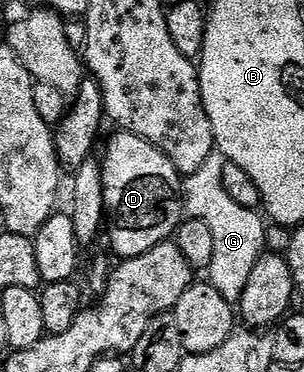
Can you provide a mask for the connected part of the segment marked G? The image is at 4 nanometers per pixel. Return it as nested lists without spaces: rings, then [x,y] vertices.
[[[212,164],[201,166],[194,174],[188,175],[184,182],[186,215],[189,218],[198,218],[211,234],[208,285],[216,290],[220,297],[236,300],[241,296],[255,260],[263,253],[261,245],[265,242],[266,223],[256,209],[235,204],[235,200],[231,200],[231,196],[223,192],[217,169]]]

